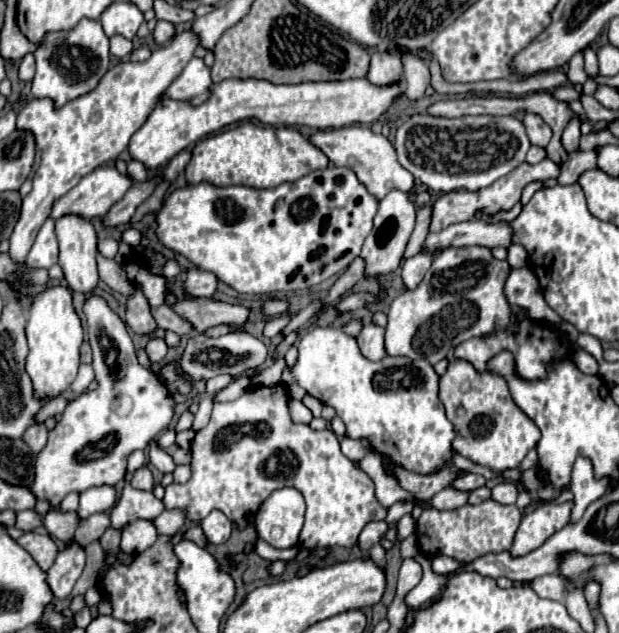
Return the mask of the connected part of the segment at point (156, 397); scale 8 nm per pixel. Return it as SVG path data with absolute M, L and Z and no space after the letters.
M89 296L85 302L89 328L89 344L93 348L93 370L97 388L77 396L63 412L55 430L49 432L49 442L37 456L35 482L31 492L45 498L51 506L59 504L69 492L83 492L91 486L117 484L125 478L127 456L133 450L143 450L173 418L175 400L167 386L153 370L141 366L135 356L135 346L123 320L99 296Z

